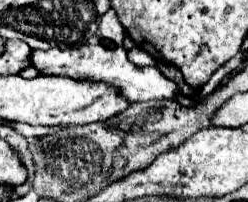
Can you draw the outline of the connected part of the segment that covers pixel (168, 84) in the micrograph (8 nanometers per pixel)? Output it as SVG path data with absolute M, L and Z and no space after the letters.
M81 45L81 47L71 47L71 49L35 49L31 53L31 65L39 73L59 73L59 75L69 75L75 79L89 79L89 81L101 81L107 85L115 85L119 93L129 99L129 101L147 101L155 97L165 97L173 99L177 85L163 77L163 73L157 67L137 67L127 59L127 51L119 45L113 49L105 49L103 45Z

